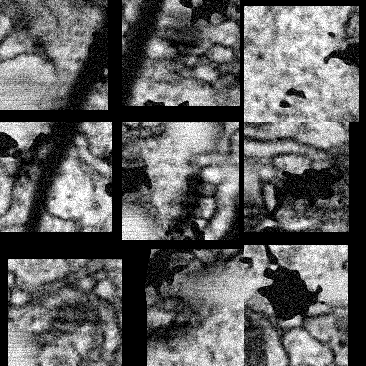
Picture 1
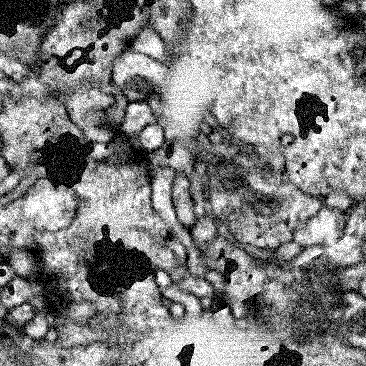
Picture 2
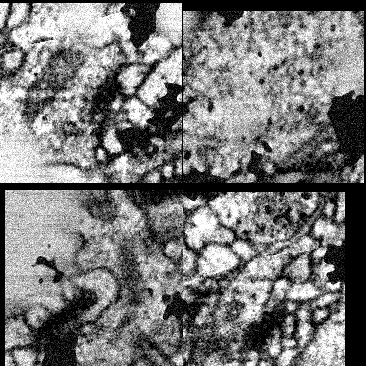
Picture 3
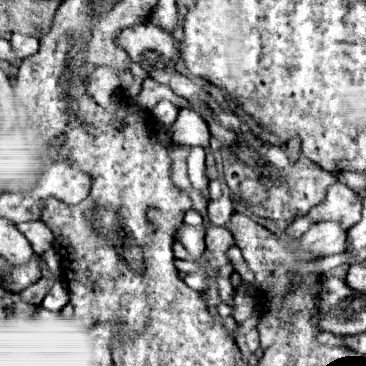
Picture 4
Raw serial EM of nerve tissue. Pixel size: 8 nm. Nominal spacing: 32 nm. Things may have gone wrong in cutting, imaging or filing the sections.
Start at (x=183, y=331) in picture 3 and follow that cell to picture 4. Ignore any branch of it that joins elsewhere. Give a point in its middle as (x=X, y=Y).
(x=342, y=312)

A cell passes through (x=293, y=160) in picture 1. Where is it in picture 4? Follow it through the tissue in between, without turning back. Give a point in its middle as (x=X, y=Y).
(x=363, y=278)

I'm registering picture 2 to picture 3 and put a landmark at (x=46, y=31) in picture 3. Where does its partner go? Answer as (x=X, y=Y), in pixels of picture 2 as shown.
(x=134, y=223)

